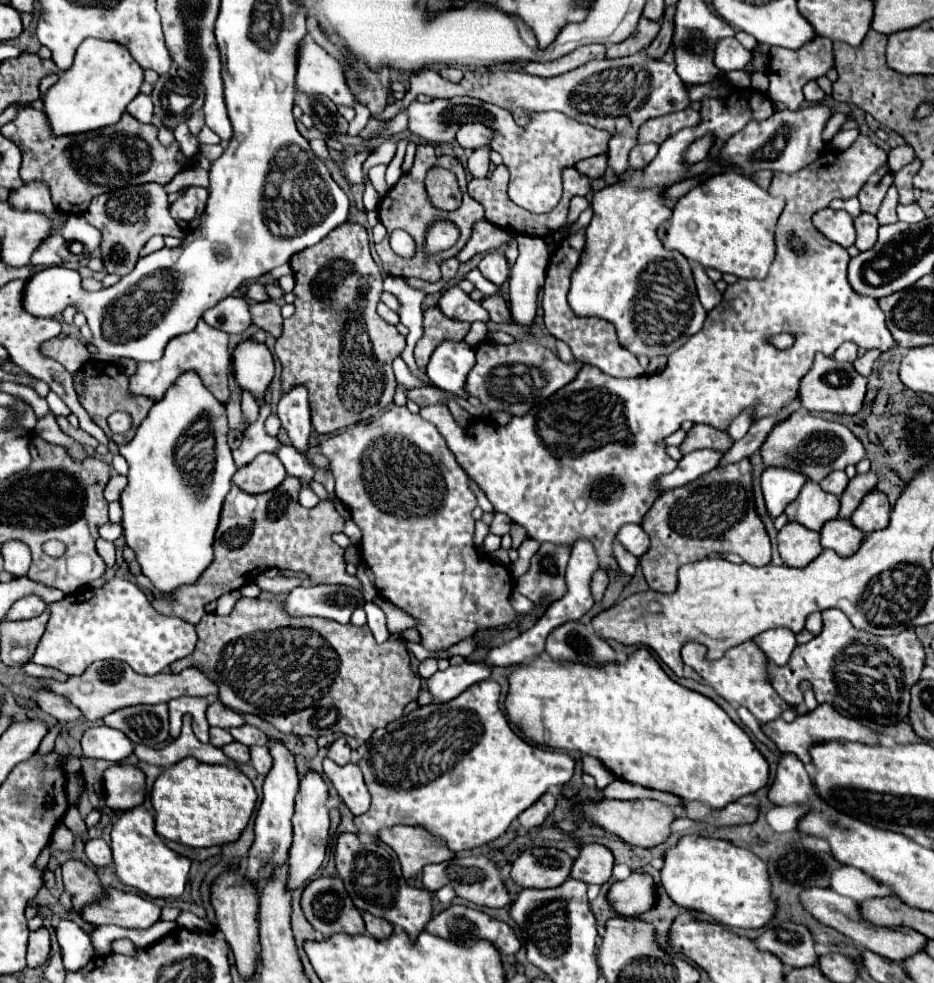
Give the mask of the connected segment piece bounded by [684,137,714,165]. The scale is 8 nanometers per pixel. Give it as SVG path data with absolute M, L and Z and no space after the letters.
M702 137L702 139L694 141L694 143L688 147L688 151L684 153L686 161L688 161L690 165L694 165L694 163L698 163L698 161L706 159L708 149L712 147L712 143L714 143L714 141L712 141L712 137Z

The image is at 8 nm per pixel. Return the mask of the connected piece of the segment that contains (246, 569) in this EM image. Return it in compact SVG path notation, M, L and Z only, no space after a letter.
M286 477L282 485L266 493L246 493L232 485L226 501L222 505L220 523L214 537L214 561L192 585L182 585L170 599L156 597L152 605L164 615L182 617L188 623L196 625L204 615L204 605L216 601L224 593L236 591L246 583L252 583L260 573L278 567L280 571L304 571L310 575L314 585L318 583L340 583L354 589L362 589L358 578L346 572L344 549L338 547L330 535L342 531L344 519L334 507L334 499L320 501L314 509L304 509L298 501L300 481L296 477Z

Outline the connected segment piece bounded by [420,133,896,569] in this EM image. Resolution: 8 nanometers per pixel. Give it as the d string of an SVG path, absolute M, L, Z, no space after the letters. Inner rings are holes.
M860 133L846 151L826 151L814 163L796 173L776 171L768 191L772 195L784 195L786 207L776 225L776 257L766 279L738 279L734 285L728 285L722 295L722 303L708 311L702 331L692 335L668 357L668 365L662 373L618 379L598 371L596 367L582 365L578 375L566 387L544 401L544 411L540 407L540 413L534 409L524 417L512 417L506 427L474 419L470 427L462 429L456 425L446 405L420 409L422 419L436 425L436 429L444 435L450 451L456 455L456 461L480 485L488 501L494 505L494 511L506 513L514 523L526 529L528 537L540 543L552 541L558 545L572 545L574 539L584 535L594 543L600 565L604 569L616 569L618 565L610 551L614 535L622 525L642 521L658 497L652 485L654 479L662 473L674 471L676 467L676 461L666 453L664 437L678 431L684 421L704 423L726 431L728 425L748 407L756 409L752 421L778 415L794 401L798 383L810 369L814 353L830 357L844 341L854 341L862 349L878 347L880 351L896 345L894 337L886 329L878 301L874 297L860 295L850 287L846 275L850 259L848 251L822 237L812 223L812 215L826 207L832 199L856 197L870 175L876 173L878 167L886 165L886 159L886 151L876 145L872 137ZM780 333L794 335L794 345L788 349L774 347L770 337Z

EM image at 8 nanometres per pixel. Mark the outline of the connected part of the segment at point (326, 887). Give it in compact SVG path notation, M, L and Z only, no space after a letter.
M318 877L318 879L310 881L302 891L300 905L302 905L302 911L308 919L308 923L316 931L320 931L324 937L330 937L334 933L348 933L348 935L364 933L362 915L354 907L354 903L352 903L348 891L344 889L344 883L340 877Z

